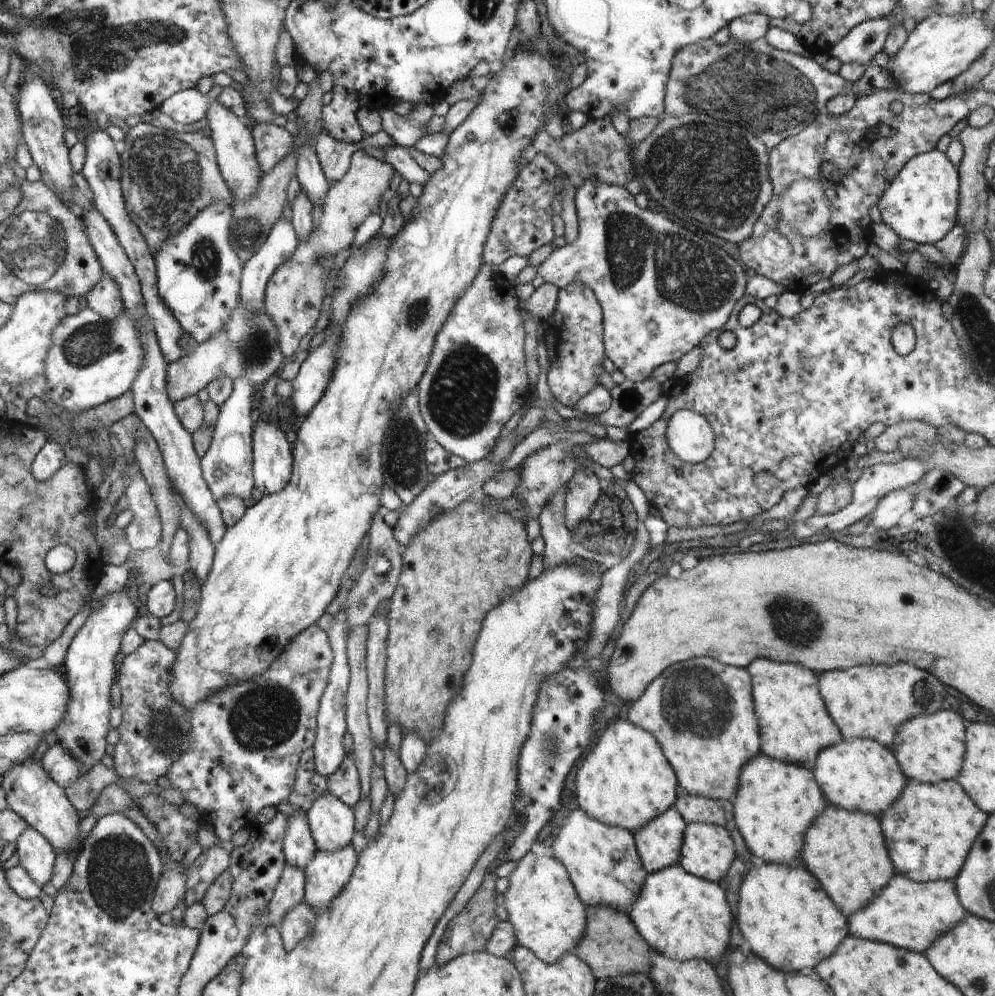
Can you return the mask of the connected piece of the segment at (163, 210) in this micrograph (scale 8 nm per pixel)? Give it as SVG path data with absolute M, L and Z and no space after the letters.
M138 125L127 130L119 149L124 206L152 254L170 236L180 234L204 208L216 202L234 203L234 194L219 169L212 138L202 130L185 133Z

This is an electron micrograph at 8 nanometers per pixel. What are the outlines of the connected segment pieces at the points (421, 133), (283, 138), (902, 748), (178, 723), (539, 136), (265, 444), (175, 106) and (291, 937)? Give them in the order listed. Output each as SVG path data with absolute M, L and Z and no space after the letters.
M433 104L412 105L408 114L399 116L390 107L379 110L383 131L403 148L415 147L416 143L428 134L428 123L435 115Z
M254 124L250 129L256 160L262 174L268 174L276 164L280 164L282 155L288 156L293 149L293 136L284 127L269 124Z
M953 708L938 710L926 716L914 716L904 722L889 749L902 774L907 779L924 784L936 784L945 780L955 780L962 767L965 751L965 731L967 722Z
M145 640L132 654L126 656L120 666L119 684L122 691L122 722L118 726L120 738L114 745L114 770L124 780L139 780L144 784L155 784L170 770L172 760L176 762L188 752L191 714L182 708L170 694L172 666L175 653L159 640Z
M607 115L602 119L589 119L584 128L572 130L571 133L566 131L560 140L548 138L546 132L538 130L530 142L530 149L532 153L548 156L563 171L564 177L568 178L568 182L575 190L578 190L585 181L626 187L635 176L634 166L632 166L634 164L632 149L628 146L625 136L618 134L615 130L611 117Z
M258 419L256 424L256 443L254 472L256 489L262 496L280 494L290 482L292 468L292 448L286 434L276 426L275 420Z
M185 89L176 92L159 109L166 116L170 116L178 126L194 124L206 116L208 102L207 94L194 89Z
M305 900L298 906L292 908L284 920L279 923L279 932L282 934L284 945L287 949L292 949L300 940L304 940L312 928L315 928L316 910L312 909Z

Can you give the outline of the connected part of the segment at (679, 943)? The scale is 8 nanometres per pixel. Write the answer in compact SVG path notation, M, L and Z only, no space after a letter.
M679 864L646 874L644 886L627 914L651 951L666 958L684 961L711 955L709 962L718 962L722 954L729 952L730 926L734 918L726 892L718 883L708 883L685 872Z

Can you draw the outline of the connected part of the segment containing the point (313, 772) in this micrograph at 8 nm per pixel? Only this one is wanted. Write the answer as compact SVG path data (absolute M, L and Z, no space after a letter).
M308 748L308 751L303 753L302 762L299 764L295 790L286 804L292 806L293 809L298 808L307 813L312 802L324 792L327 792L327 778L318 774L314 750Z

